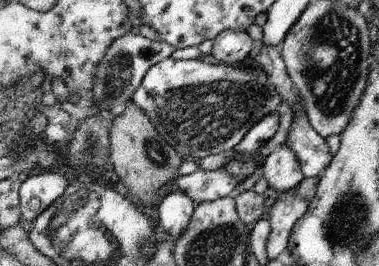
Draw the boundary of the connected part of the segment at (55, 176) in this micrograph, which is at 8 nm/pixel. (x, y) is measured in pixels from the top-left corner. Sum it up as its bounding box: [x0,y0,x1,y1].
[20,170,69,222]

